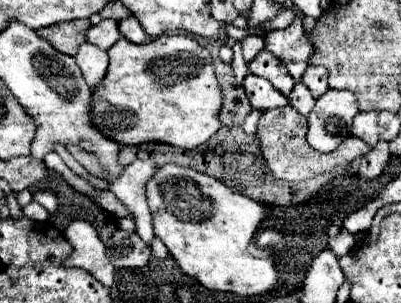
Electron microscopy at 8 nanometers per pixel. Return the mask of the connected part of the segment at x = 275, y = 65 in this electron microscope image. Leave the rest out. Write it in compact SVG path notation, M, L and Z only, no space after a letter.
M262 50L252 62L248 62L248 68L252 74L270 80L276 86L276 90L280 90L284 96L290 94L290 90L294 86L294 78L288 74L286 66L280 64L272 52Z

